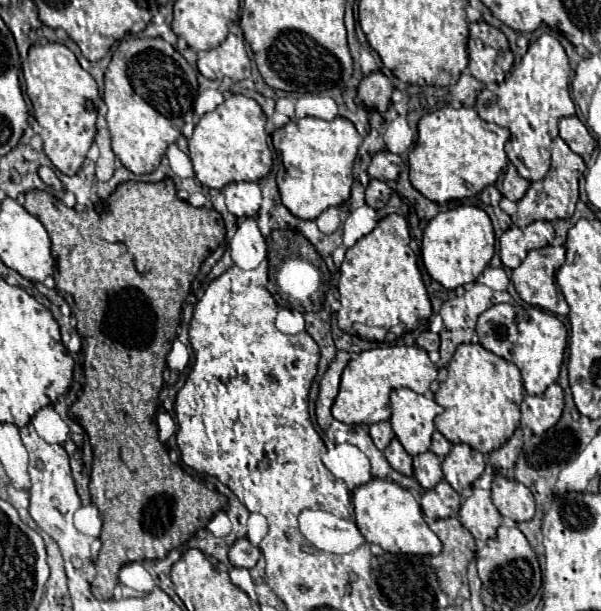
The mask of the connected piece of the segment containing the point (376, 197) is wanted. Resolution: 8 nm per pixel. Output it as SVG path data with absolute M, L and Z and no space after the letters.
M371 179L371 183L367 185L367 191L365 191L365 203L373 209L381 209L387 205L391 197L391 189L387 187L387 183L379 181L379 179Z

